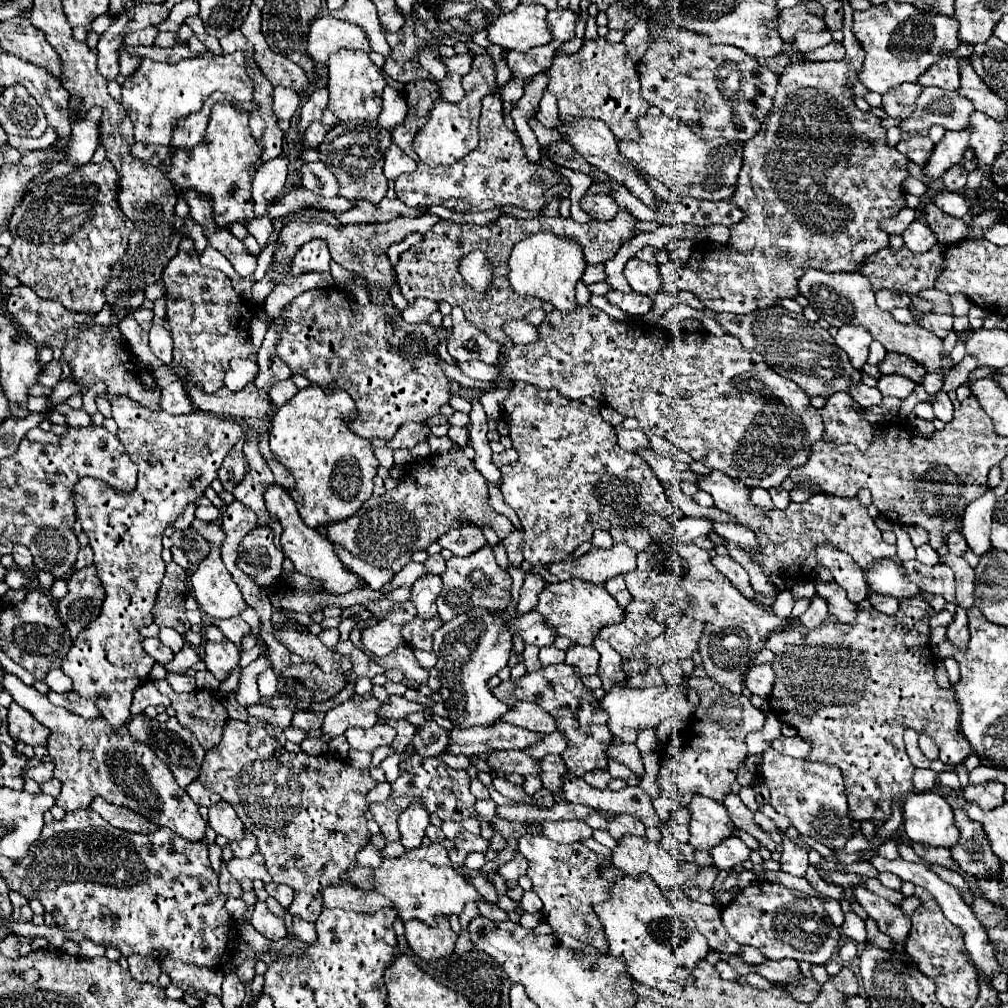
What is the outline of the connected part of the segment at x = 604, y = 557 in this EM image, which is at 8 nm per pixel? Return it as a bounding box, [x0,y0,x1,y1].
[547,543,637,585]

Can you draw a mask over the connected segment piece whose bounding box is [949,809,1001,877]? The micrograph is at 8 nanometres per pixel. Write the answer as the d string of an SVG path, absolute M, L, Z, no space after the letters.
M963 809L955 811L955 821L959 827L959 841L949 849L959 867L977 877L999 875L1001 863L999 857L991 851L989 839L983 827L975 821L969 821Z

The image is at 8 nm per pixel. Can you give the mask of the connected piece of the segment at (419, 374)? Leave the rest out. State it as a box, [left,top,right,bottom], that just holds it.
[277,285,453,441]

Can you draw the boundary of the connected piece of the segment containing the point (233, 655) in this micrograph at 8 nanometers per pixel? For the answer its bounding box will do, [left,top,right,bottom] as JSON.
[205,639,241,681]

